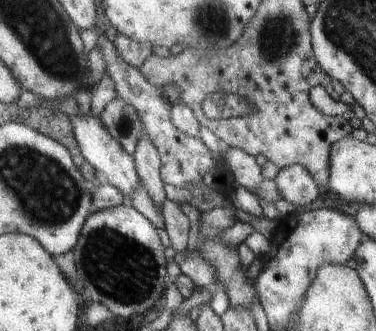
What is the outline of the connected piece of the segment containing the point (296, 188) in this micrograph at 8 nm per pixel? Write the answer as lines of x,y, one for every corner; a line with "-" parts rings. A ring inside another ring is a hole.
301,165
282,168
274,181
281,199
294,207
306,207
318,197
315,179

